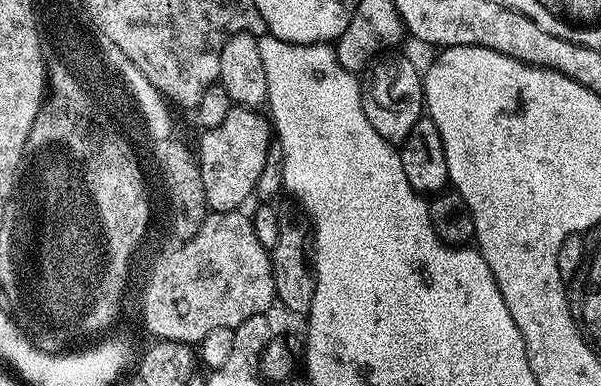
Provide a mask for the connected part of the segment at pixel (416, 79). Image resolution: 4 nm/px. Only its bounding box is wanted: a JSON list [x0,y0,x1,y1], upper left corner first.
[360,52,425,144]

